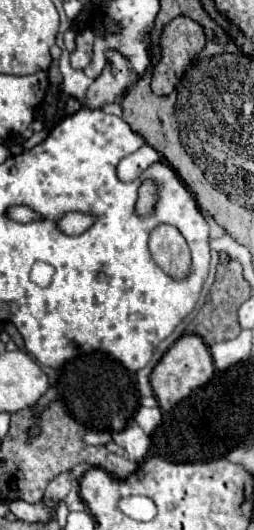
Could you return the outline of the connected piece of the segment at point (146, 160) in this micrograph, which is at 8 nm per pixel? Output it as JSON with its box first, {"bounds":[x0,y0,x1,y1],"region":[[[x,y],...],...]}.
{"bounds":[117,144,161,182],"region":[[[143,144],[139,152],[133,152],[129,156],[125,156],[119,166],[117,166],[117,178],[121,182],[133,182],[135,178],[139,178],[139,174],[151,166],[153,162],[161,160],[159,152],[153,152],[153,148],[149,144]]]}

